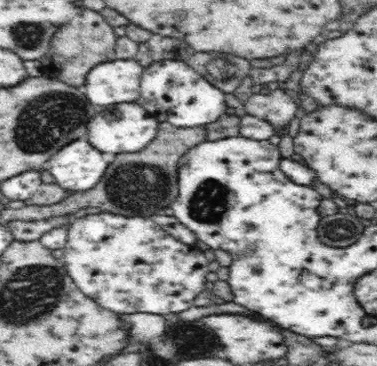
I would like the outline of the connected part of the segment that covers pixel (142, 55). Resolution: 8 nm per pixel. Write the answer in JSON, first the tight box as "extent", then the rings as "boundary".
{"extent":[134,34,195,67],"boundary":[[[152,34],[144,43],[138,43],[138,54],[134,59],[144,67],[157,60],[189,60],[195,51],[183,39]]]}

